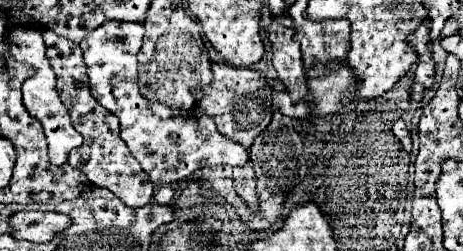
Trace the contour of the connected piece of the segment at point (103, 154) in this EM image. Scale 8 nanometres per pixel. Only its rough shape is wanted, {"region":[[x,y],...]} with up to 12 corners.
{"region":[[44,31],[56,87],[84,145],[68,163],[126,207],[154,185],[88,87],[82,49]]}

